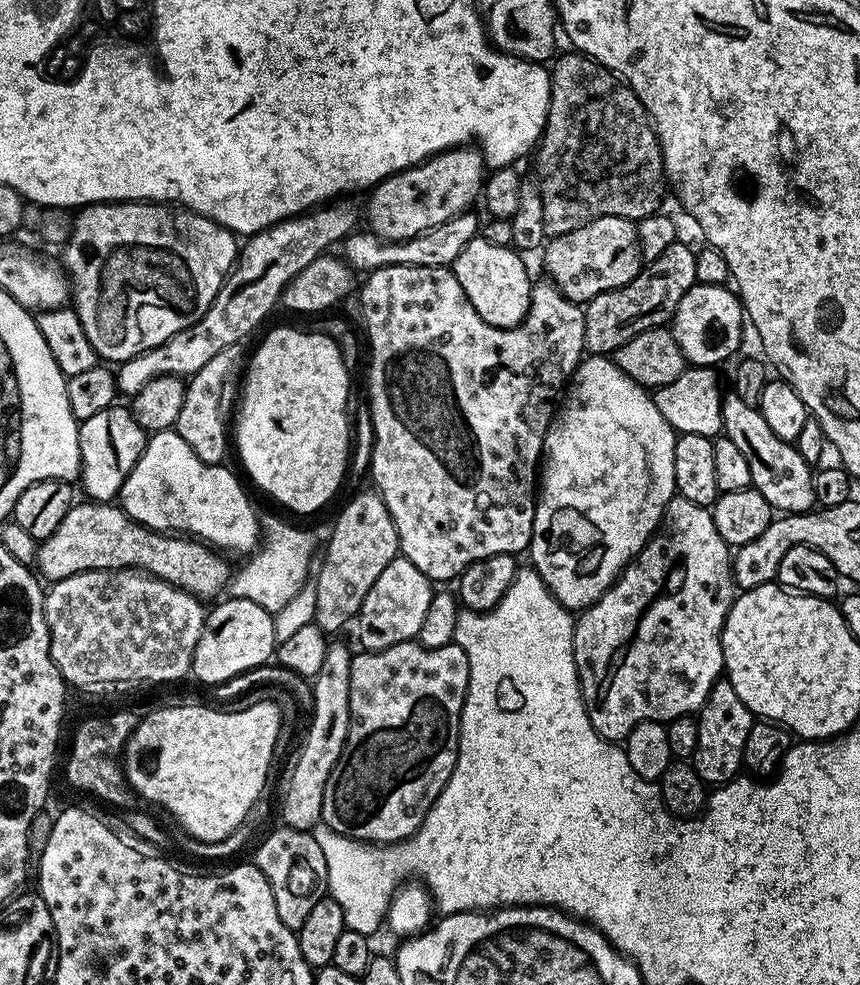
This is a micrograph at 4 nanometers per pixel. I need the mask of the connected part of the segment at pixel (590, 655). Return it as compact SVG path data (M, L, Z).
M677 494L664 508L664 519L652 539L644 543L644 549L622 569L608 592L602 594L602 598L595 600L590 607L583 609L575 617L572 629L572 653L576 663L576 673L580 679L580 693L584 699L586 714L590 718L590 726L594 726L594 730L603 740L623 741L629 730L643 720L667 722L679 716L692 716L699 713L710 690L716 685L716 681L721 679L724 672L724 655L720 635L724 629L726 614L734 599L732 558L730 546L722 538L722 534L718 534L718 526L714 526L711 511L705 505L695 504Z

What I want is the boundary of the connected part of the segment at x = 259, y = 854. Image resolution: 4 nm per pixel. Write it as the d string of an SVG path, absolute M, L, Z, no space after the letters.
M277 826L264 841L256 848L254 862L262 874L270 882L270 890L274 890L274 906L278 906L278 918L294 933L299 933L302 922L306 922L314 902L318 902L328 892L328 875L326 874L326 858L322 858L322 849L318 842L312 837L311 831L303 832Z

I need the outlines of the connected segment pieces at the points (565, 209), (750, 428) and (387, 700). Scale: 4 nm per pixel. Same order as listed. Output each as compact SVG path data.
M568 50L558 60L550 68L550 106L544 123L544 135L540 137L538 145L538 187L542 194L542 222L546 237L570 234L570 230L578 230L578 226L589 224L594 218L617 216L639 222L642 218L661 211L664 188L666 192L664 155L660 149L660 137L656 135L652 118L644 108L644 103L616 73L603 68L583 52Z
M735 394L725 395L722 406L722 422L724 423L723 435L730 442L734 442L734 446L738 446L738 450L742 450L743 456L746 457L746 462L750 466L752 487L758 494L762 494L762 498L766 498L766 502L773 510L780 514L813 511L816 504L814 482L812 481L813 465L808 464L806 458L802 458L802 454L798 454L795 443L778 438L778 434L774 434L774 430L770 430L770 425L766 423L766 418L762 418L757 405L742 402L742 398Z
M415 639L403 640L386 650L377 652L357 651L350 662L350 730L344 743L342 754L326 782L326 794L322 794L322 820L330 830L352 840L366 840L369 844L397 844L400 840L412 836L422 826L426 814L434 806L438 794L446 786L450 774L454 774L454 766L458 758L460 745L460 715L464 709L464 699L468 693L470 678L470 662L458 642L427 648Z

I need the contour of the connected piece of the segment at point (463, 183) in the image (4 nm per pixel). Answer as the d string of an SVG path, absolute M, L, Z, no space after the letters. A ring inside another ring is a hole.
M461 146L459 148L453 148L431 160L425 160L423 164L409 168L407 172L401 172L398 176L393 176L391 180L385 180L383 184L371 189L370 197L372 198L368 202L368 212L366 208L366 224L371 231L375 232L377 236L382 236L386 240L409 240L414 238L418 234L422 234L426 230L430 230L434 226L438 226L442 222L446 222L450 218L454 218L460 212L469 211L473 207L472 203L477 203L478 197L481 195L484 181L486 179L486 161L479 151L472 146Z

